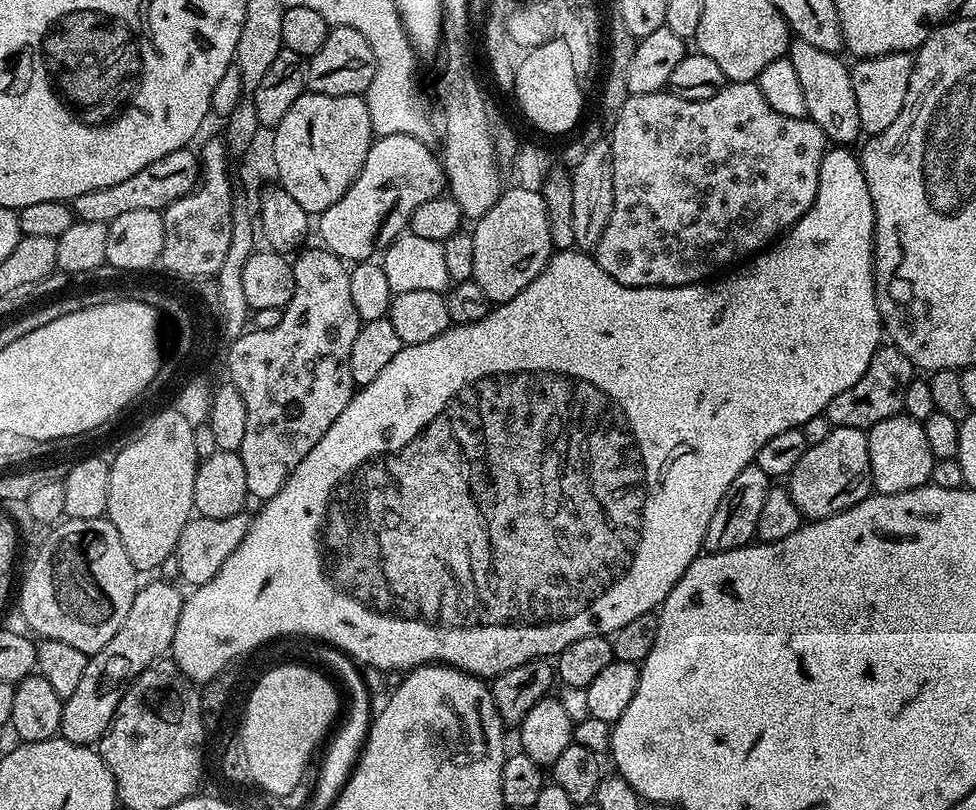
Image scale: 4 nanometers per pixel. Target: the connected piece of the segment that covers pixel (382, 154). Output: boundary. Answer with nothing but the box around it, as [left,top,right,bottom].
[319,134,445,262]

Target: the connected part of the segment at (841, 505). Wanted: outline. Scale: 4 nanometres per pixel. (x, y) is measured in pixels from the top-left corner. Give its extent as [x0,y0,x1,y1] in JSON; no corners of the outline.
[786,428,873,521]

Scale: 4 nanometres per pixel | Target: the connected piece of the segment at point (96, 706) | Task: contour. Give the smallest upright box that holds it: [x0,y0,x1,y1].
[59,580,185,745]

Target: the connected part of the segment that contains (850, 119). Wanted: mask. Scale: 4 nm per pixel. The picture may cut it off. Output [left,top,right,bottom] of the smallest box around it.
[786,38,861,146]

